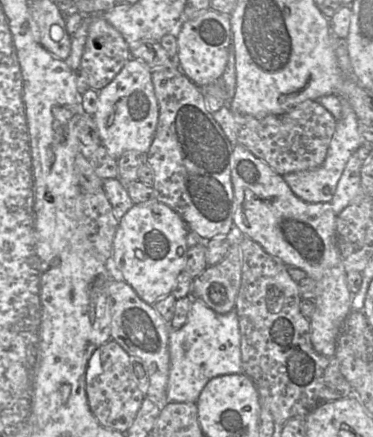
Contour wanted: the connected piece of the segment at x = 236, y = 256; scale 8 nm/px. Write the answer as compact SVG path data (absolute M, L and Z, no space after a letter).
M232 235L228 254L219 263L208 266L192 283L192 298L203 300L218 314L235 309L242 279L239 235Z

